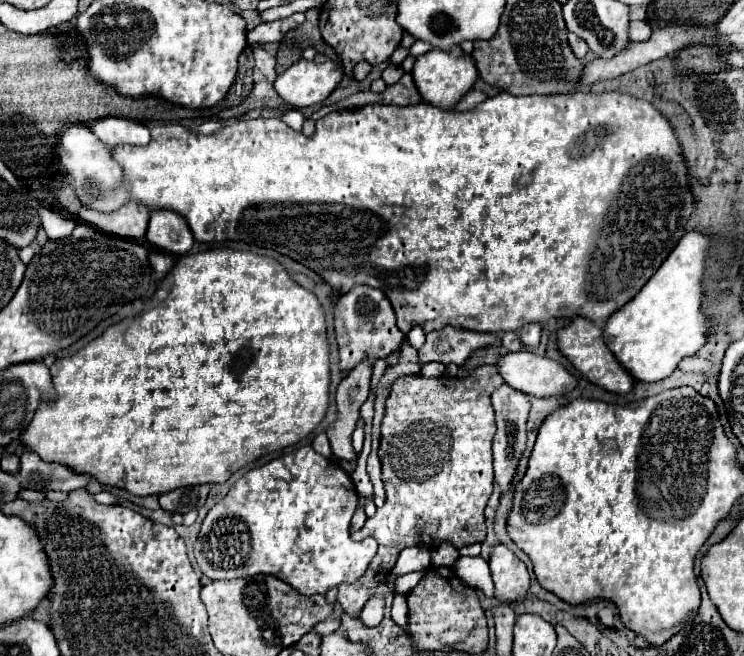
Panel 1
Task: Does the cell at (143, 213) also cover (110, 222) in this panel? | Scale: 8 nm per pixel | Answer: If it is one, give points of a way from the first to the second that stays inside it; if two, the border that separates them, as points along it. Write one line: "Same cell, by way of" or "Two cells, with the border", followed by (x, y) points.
Same cell, by way of (127, 218)

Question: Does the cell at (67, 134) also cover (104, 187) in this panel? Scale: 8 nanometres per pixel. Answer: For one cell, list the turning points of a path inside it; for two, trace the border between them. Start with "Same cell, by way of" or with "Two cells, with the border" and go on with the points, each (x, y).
Same cell, by way of (87, 160)

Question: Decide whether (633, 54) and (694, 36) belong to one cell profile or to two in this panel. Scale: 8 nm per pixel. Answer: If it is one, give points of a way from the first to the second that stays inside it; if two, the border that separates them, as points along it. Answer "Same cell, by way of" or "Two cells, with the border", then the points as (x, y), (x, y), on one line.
Same cell, by way of (663, 45)

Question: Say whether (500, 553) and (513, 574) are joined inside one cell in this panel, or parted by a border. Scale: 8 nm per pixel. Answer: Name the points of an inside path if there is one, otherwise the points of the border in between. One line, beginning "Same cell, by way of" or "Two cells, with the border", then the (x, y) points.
Same cell, by way of (508, 564)

